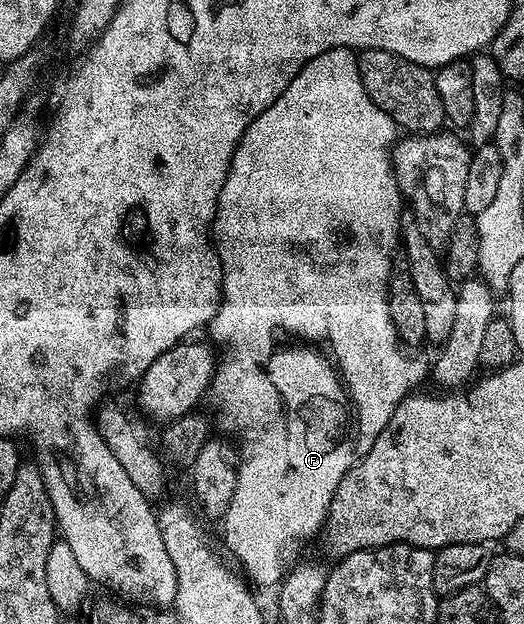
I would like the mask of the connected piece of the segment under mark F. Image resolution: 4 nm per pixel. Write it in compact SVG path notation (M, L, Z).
M332 49L327 51L323 55L319 55L315 59L311 59L311 63L307 63L299 71L299 75L295 75L293 82L287 87L287 91L283 91L283 95L279 95L279 99L275 99L275 103L271 103L271 107L267 107L267 111L263 111L263 115L259 115L251 123L251 127L247 127L247 131L243 135L243 139L237 144L237 150L235 155L231 159L231 165L227 171L227 179L223 183L223 191L219 195L217 200L217 215L213 218L213 227L211 230L211 236L217 246L217 254L221 260L221 270L223 271L223 283L221 284L221 306L217 308L217 314L213 317L212 321L207 326L207 333L210 333L214 337L212 340L225 348L225 357L220 358L217 366L217 372L213 375L213 382L209 385L208 396L213 397L213 411L217 417L215 418L215 425L225 433L237 437L241 445L241 463L238 462L236 466L237 479L235 485L235 495L231 499L231 507L227 511L227 515L223 518L223 525L225 525L225 545L231 552L237 556L239 564L245 568L244 576L248 578L252 584L257 585L272 585L277 587L281 584L282 578L287 573L287 566L285 567L285 556L289 553L289 548L296 543L300 537L309 537L317 529L317 524L324 522L327 517L327 510L331 499L335 495L335 491L339 487L339 483L343 479L343 475L347 475L347 471L354 463L361 459L361 456L368 451L371 447L371 443L375 443L375 439L379 439L379 435L383 431L383 427L387 427L387 423L391 419L391 415L395 411L395 407L399 407L399 403L404 397L409 396L418 388L417 385L424 377L427 377L427 365L424 365L421 361L412 361L403 348L403 342L398 337L393 324L391 323L391 311L389 310L389 279L394 272L395 264L393 265L392 257L393 252L398 252L399 238L403 228L403 220L401 221L401 205L403 209L403 198L401 190L397 187L397 180L393 174L393 159L391 156L391 150L394 148L395 142L399 137L399 126L391 119L391 115L387 115L383 112L374 101L369 98L369 95L363 83L361 82L361 76L357 70L358 54L351 49Z

